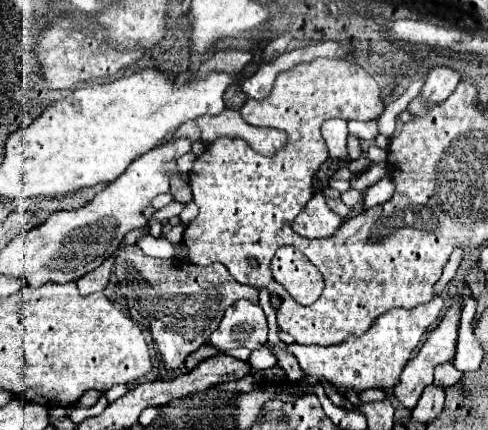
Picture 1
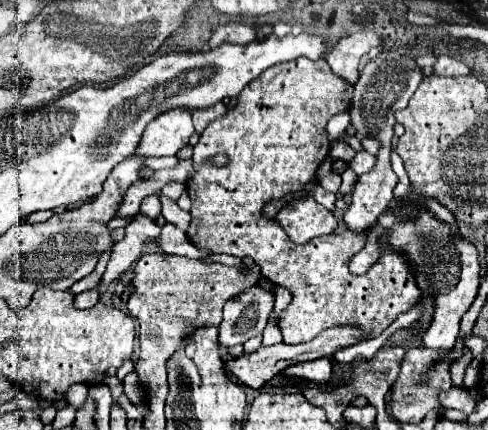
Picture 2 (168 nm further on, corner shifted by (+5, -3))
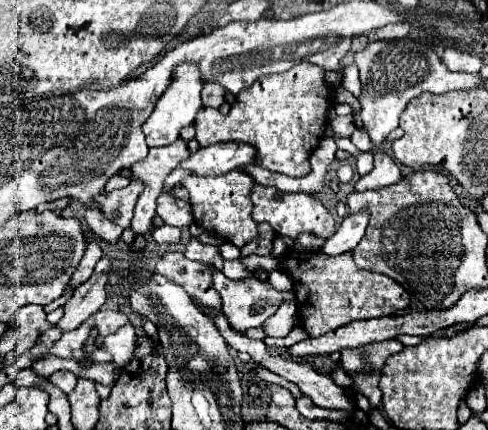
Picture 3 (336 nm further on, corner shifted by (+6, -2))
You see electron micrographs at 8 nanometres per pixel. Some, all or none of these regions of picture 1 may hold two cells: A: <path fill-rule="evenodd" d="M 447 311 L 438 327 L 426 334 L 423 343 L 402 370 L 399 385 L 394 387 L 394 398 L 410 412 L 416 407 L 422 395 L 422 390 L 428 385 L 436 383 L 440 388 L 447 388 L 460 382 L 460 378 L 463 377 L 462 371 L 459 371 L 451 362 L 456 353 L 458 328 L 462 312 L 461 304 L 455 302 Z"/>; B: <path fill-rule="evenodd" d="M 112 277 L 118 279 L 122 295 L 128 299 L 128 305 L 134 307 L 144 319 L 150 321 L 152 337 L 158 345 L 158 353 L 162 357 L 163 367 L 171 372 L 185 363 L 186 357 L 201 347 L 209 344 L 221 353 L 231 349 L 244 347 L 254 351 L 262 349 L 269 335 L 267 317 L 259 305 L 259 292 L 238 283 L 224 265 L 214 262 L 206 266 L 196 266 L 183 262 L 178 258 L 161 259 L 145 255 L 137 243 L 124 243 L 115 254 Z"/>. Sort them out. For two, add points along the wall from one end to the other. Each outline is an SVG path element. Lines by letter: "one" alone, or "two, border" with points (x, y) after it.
A: two, border (450, 362), (440, 363), (434, 368), (432, 375), (434, 382)
B: two, border (258, 304), (244, 298), (234, 302), (224, 312), (221, 320), (209, 335), (208, 342)

